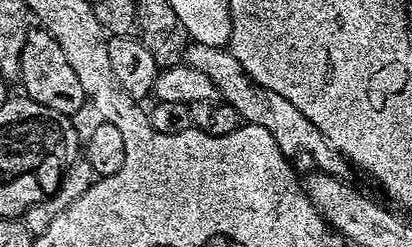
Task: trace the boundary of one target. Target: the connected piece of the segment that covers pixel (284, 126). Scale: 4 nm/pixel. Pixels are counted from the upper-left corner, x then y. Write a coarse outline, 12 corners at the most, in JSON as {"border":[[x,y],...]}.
{"border":[[192,42],[209,75],[243,123],[269,129],[289,157],[347,177],[347,158],[301,109],[259,85],[226,46]]}

